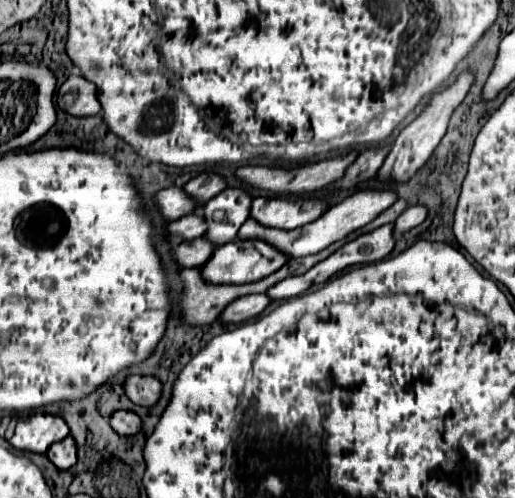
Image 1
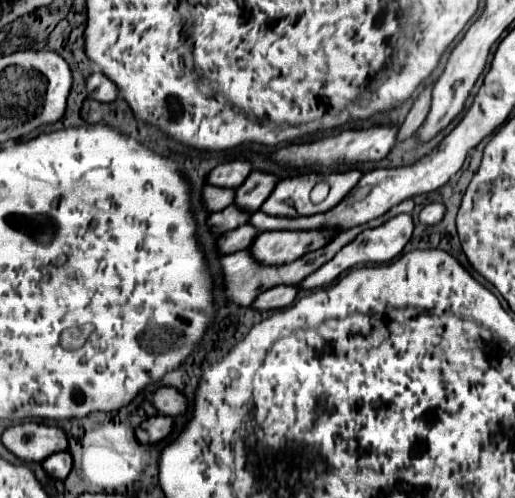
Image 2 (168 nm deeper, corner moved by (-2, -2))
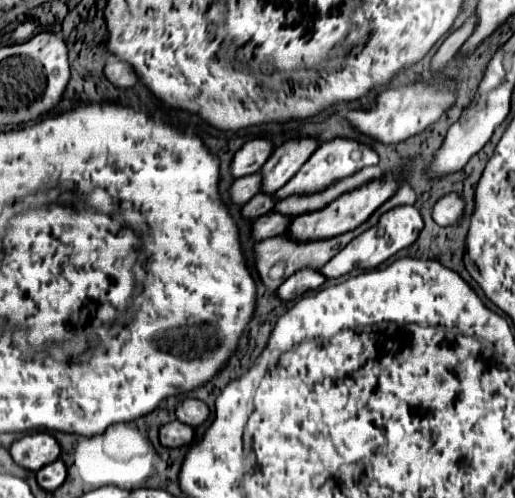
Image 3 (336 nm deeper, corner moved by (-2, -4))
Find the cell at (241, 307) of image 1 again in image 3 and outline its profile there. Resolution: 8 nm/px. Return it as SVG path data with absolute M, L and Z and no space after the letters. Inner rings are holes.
M303 269L299 273L293 273L277 291L277 295L285 301L291 301L311 289L319 289L327 279L323 277L321 271L313 271L313 269Z

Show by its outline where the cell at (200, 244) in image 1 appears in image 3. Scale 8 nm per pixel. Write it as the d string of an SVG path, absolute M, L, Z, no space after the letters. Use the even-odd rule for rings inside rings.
M269 211L265 215L261 215L255 223L253 223L253 237L257 241L263 241L267 237L275 237L275 235L281 235L287 231L287 225L291 223L293 217L287 217L283 213L275 213L275 211Z

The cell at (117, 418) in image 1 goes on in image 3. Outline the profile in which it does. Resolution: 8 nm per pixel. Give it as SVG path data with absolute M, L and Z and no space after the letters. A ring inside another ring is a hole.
M181 421L167 423L159 431L161 445L165 445L165 447L183 447L183 445L189 445L193 441L193 435L195 435L195 429L185 425L185 423L181 423Z

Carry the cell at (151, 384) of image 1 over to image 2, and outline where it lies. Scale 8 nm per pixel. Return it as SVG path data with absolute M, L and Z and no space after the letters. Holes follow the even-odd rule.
M159 387L151 397L153 407L163 415L181 415L187 409L185 397L173 387Z

